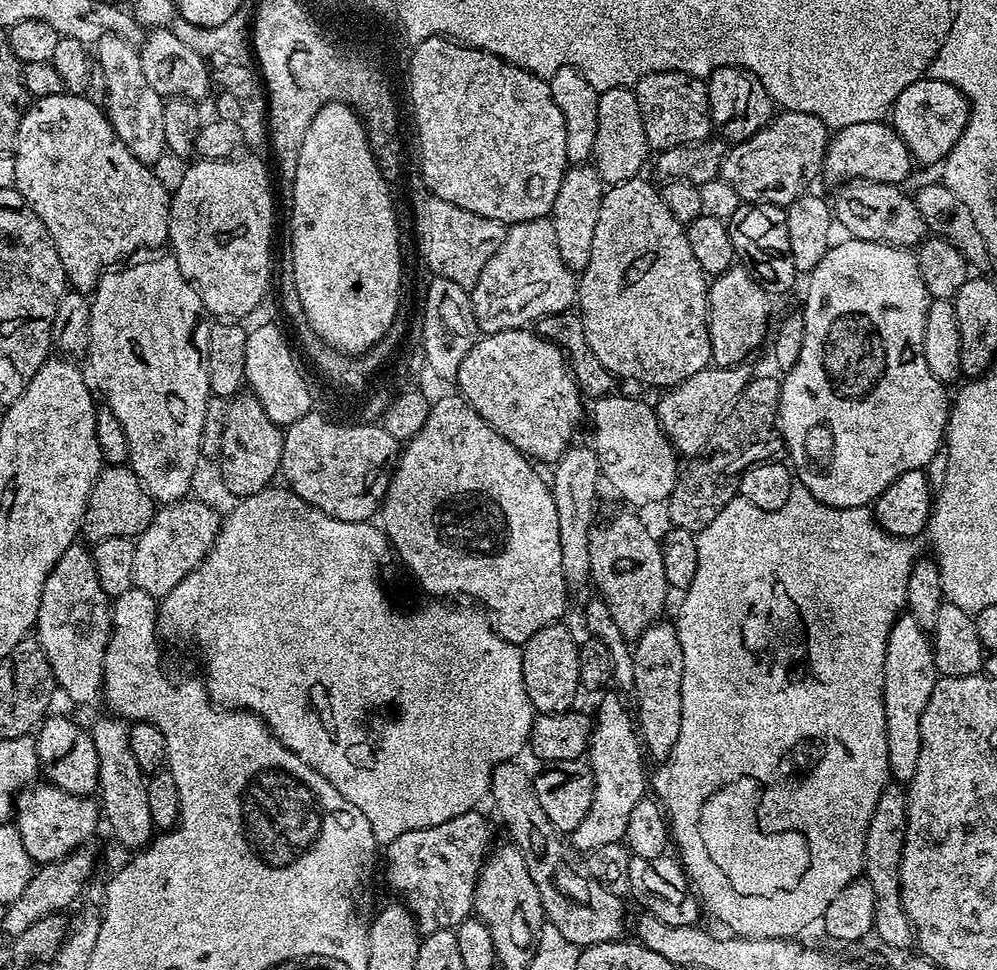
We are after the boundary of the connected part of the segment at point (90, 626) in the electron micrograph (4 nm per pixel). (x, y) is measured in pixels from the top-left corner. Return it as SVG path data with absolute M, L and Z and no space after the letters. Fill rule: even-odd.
M80 542L71 544L50 570L46 586L42 586L34 636L50 662L59 691L76 704L99 705L104 690L106 646L112 637L112 605L98 583L91 551L83 546Z

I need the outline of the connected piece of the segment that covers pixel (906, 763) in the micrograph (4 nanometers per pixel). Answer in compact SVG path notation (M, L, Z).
M901 614L896 617L888 635L886 662L884 663L884 713L886 714L886 754L891 779L896 782L910 782L914 770L918 770L918 754L922 750L920 715L930 702L938 673L929 633L914 617Z

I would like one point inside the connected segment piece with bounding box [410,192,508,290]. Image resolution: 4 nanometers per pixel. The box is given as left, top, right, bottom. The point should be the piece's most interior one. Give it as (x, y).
(454, 243)

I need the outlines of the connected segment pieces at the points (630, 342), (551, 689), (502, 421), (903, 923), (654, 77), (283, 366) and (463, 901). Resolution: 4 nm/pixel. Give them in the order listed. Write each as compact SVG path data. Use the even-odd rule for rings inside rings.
M644 178L627 180L621 184L611 185L605 191L602 198L602 206L598 210L598 226L594 226L594 246L590 254L590 262L587 270L579 273L578 276L578 315L584 333L586 334L586 342L590 346L590 350L594 350L598 362L602 362L604 372L610 374L613 372L616 376L621 376L624 380L636 380L646 384L654 384L668 388L680 384L688 377L701 372L704 368L712 364L712 347L710 346L710 334L708 333L708 290L710 284L706 279L702 266L698 266L698 258L694 258L693 250L690 248L687 229L676 221L674 214L670 214L670 210L666 210L666 206L662 202L657 185L647 184ZM616 232L628 232L628 254L624 254L624 268L616 270L618 274L608 274L608 260L612 260L612 256L600 256L600 252L604 252L604 248L620 248L620 244L616 244Z
M548 624L542 630L536 631L523 644L520 653L524 689L533 709L540 714L569 711L575 705L572 703L576 700L576 692L581 691L578 674L580 644L563 624Z
M527 327L511 328L501 332L481 335L476 344L462 358L455 383L460 384L459 395L467 400L472 409L492 427L502 438L506 438L522 455L539 462L541 465L555 465L565 451L577 439L576 427L584 416L580 405L580 392L576 389L573 369L566 359L564 349L536 335Z
M900 786L885 787L884 793L878 798L878 806L874 806L874 814L870 814L870 826L866 830L864 843L862 872L874 890L875 935L880 935L881 942L889 944L892 948L904 948L907 944L911 945L914 940L912 924L908 921L908 915L902 906L900 893L900 855L907 821L908 798L905 789Z
M655 72L641 78L634 86L634 91L649 149L681 148L707 140L713 135L708 109L708 85L701 77L685 72Z
M260 324L256 329L253 327L246 338L244 382L247 391L256 396L258 402L262 402L262 410L266 410L266 418L281 426L298 422L298 418L302 418L314 408L312 388L308 385L308 380L300 369L301 361L288 336L287 338L276 324Z
M473 810L438 826L398 834L398 838L386 845L388 853L385 856L383 853L382 860L388 863L388 884L398 895L404 896L400 897L402 903L424 936L447 928L455 930L473 915L472 899L480 868L493 844L491 822L480 810Z

